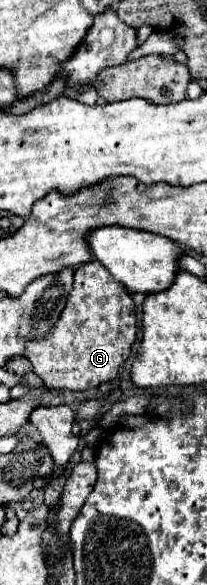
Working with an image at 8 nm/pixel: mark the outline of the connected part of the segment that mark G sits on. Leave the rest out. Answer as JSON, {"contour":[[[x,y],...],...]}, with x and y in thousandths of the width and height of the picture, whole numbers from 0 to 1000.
{"contour":[[[454,444],[367,458],[357,492],[271,561],[213,581],[126,588],[126,612],[164,636],[213,646],[222,663],[425,667],[560,646],[580,626],[628,609],[647,581],[657,520],[609,492]]]}

